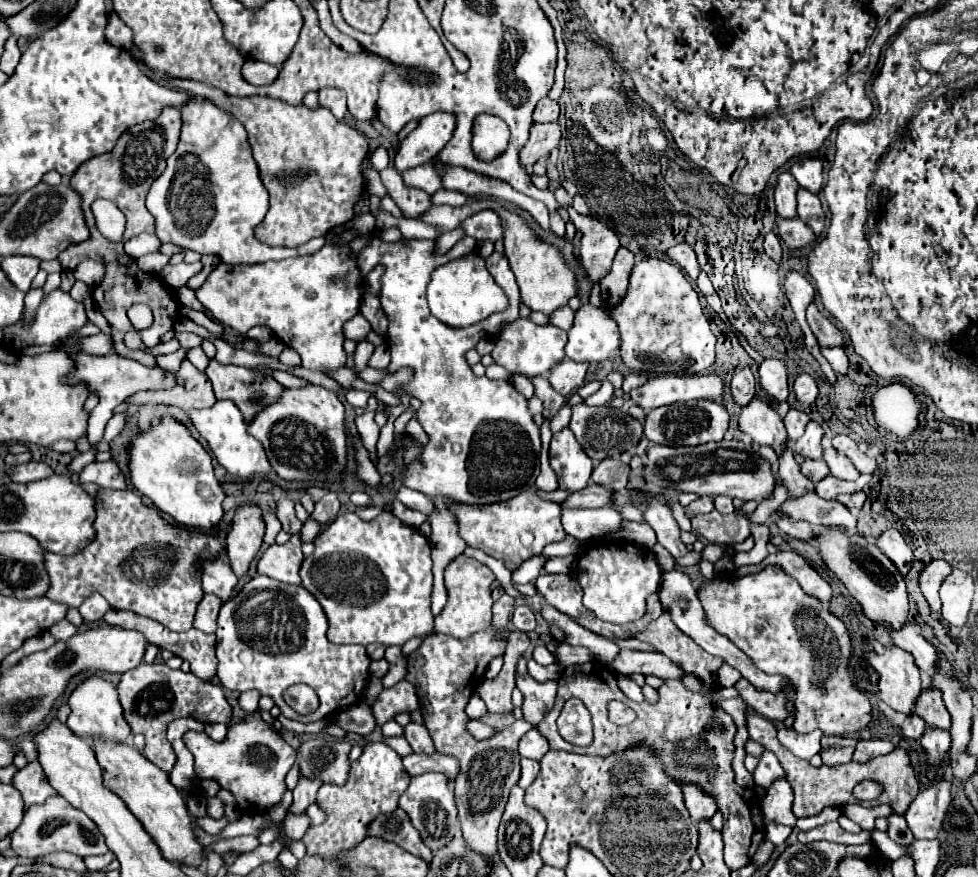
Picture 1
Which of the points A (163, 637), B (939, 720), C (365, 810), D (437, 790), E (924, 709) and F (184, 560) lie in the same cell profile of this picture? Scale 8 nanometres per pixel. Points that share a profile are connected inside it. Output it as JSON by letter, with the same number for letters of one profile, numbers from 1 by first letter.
{"A":1,"B":2,"C":3,"D":4,"E":2,"F":5}

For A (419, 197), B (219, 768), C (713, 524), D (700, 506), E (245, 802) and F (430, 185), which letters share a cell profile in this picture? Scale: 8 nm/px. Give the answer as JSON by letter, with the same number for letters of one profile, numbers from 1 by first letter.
{"A":1,"B":2,"C":3,"D":4,"E":2,"F":5}

